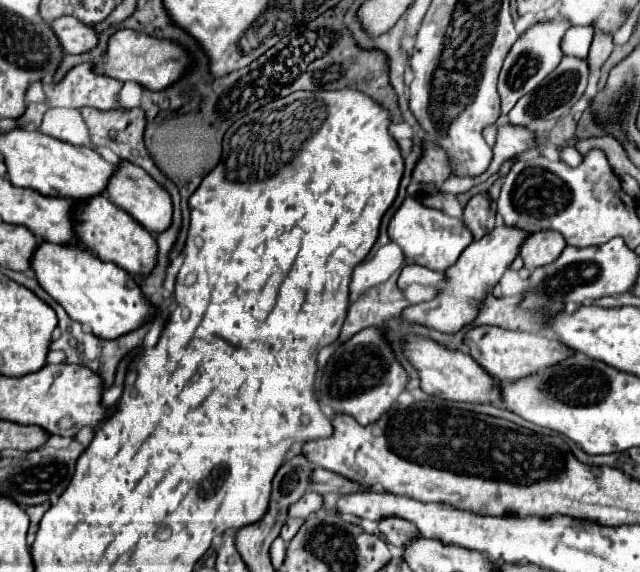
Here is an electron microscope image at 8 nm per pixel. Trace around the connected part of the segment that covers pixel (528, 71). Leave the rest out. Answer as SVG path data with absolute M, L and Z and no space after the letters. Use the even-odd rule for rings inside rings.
M553 19L553 21L545 21L545 23L535 23L533 27L529 27L517 41L515 45L511 47L505 63L503 63L503 69L501 69L501 75L499 75L499 95L501 95L501 113L507 115L511 111L511 107L515 107L515 103L531 93L563 59L563 53L559 49L559 43L561 43L561 37L563 33L569 29L571 25L565 23L565 19Z

